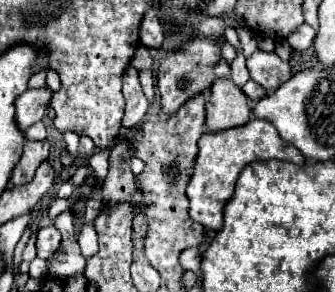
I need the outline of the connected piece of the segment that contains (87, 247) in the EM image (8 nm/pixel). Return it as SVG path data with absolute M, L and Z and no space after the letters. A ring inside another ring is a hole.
M85 224L85 226L81 228L81 234L79 234L77 242L79 242L81 252L83 252L85 258L91 258L93 254L97 254L97 232L95 232L93 226Z

